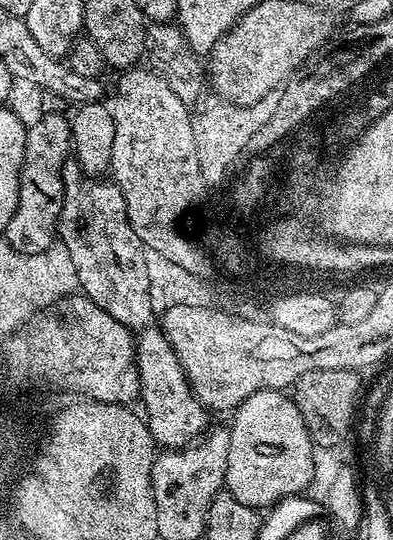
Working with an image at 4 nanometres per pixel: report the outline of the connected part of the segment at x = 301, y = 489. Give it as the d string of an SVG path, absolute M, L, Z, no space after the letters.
M261 389L242 400L231 416L224 487L242 505L268 509L288 496L307 492L316 470L314 444L291 394Z

